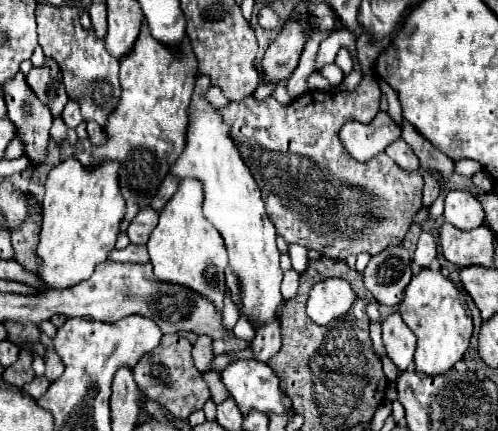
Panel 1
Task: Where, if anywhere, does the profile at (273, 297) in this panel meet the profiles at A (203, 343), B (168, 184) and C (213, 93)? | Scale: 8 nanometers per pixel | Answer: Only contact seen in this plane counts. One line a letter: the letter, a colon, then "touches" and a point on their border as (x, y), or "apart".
A: apart
B: touches (174, 176)
C: touches (207, 99)

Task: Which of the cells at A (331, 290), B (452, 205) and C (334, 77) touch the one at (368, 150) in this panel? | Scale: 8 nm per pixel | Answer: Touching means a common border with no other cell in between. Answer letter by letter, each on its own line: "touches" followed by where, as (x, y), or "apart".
A: apart
B: apart
C: apart

